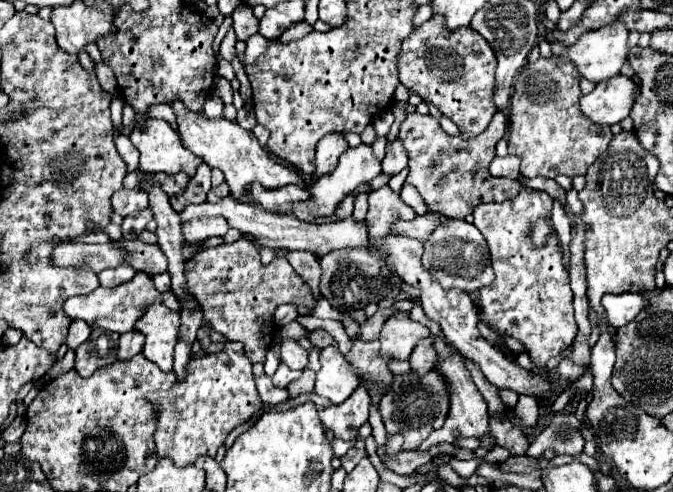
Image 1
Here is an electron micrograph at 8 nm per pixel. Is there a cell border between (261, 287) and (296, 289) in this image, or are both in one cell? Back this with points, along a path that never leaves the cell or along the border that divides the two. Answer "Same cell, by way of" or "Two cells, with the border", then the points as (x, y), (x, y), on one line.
Same cell, by way of (277, 295)

